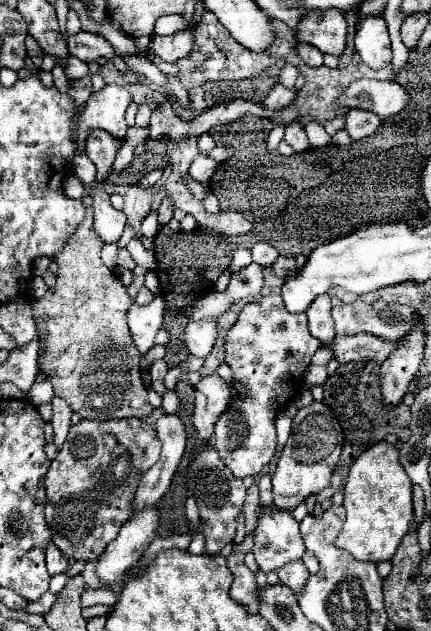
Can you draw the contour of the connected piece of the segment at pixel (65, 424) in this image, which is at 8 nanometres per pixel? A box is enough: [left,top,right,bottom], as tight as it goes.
[51,397,71,451]

